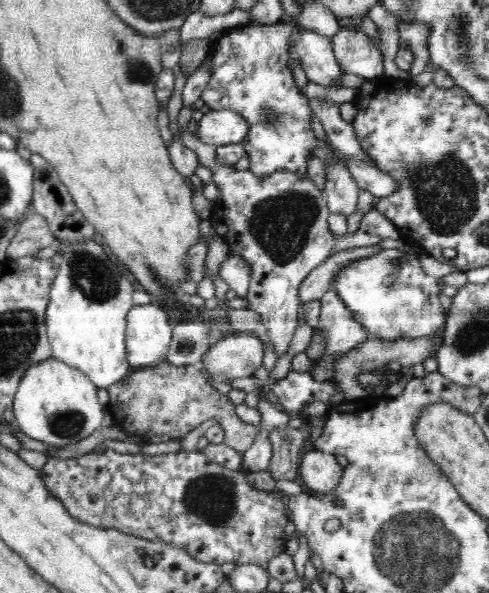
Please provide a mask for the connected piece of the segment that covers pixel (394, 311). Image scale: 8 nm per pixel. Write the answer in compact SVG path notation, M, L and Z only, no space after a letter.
M382 249L380 253L376 252L376 255L354 260L337 273L333 281L333 289L353 313L355 320L370 332L372 340L410 339L412 341L418 337L441 333L445 327L445 310L438 301L440 293L443 293L442 280L424 272L424 268L420 266L420 255L420 253L402 253L398 249Z

